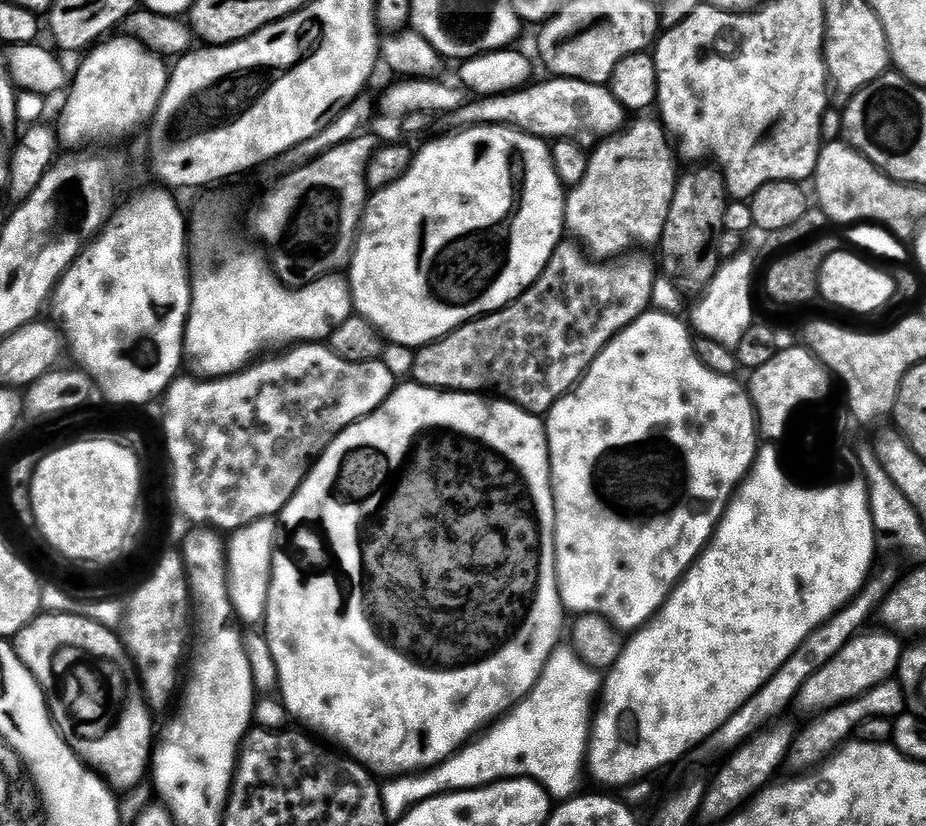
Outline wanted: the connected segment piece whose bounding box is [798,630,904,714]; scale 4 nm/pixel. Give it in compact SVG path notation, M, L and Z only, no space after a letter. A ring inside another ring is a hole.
M883 630L884 632L861 631L855 636L822 670L818 670L802 686L798 697L798 704L809 708L809 713L819 714L827 709L836 708L839 704L845 704L847 700L858 698L866 694L874 686L893 679L897 675L896 667L900 664L900 655L904 648L900 645L901 637L895 631Z

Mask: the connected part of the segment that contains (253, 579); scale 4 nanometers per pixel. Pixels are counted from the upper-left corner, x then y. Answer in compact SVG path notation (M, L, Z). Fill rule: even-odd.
M275 519L256 520L253 524L247 524L245 528L231 533L226 540L228 599L232 602L235 615L241 616L248 626L259 625L268 610L272 559L278 551L276 528L278 532Z

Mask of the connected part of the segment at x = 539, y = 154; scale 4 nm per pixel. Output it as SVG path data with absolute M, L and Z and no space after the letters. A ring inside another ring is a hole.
M506 124L469 126L455 134L457 136L444 136L441 140L430 141L421 152L417 151L413 155L410 170L406 170L406 174L398 178L398 182L386 186L381 192L369 195L364 205L362 227L356 237L356 250L352 253L350 287L355 311L369 320L381 337L413 350L419 350L425 344L433 344L434 341L449 336L454 329L461 328L463 324L477 320L480 316L489 316L492 312L501 312L507 304L514 303L542 274L554 250L566 236L564 227L566 188L554 170L552 153L545 141L539 136L521 132L519 128L509 128Z

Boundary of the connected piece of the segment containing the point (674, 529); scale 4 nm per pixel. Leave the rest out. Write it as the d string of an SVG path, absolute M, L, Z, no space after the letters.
M645 312L604 347L580 383L546 413L548 461L552 467L552 497L556 507L557 588L561 602L569 613L598 616L624 634L635 633L659 613L677 584L711 543L729 501L752 471L758 455L758 421L749 389L745 385L743 388L736 376L714 374L714 370L706 367L698 358L689 325L680 320L679 315L668 312Z

